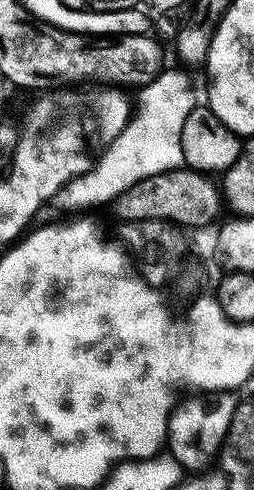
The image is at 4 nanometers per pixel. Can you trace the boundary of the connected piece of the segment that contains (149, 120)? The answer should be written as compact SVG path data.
M180 68L163 69L157 78L143 87L132 108L130 121L112 143L105 145L103 156L84 174L63 184L52 197L52 204L70 214L78 214L81 208L102 204L123 192L128 186L136 186L144 178L152 178L161 172L173 172L184 164L184 150L180 146L180 130L184 130L184 118L192 114L196 106L196 92L187 71Z

